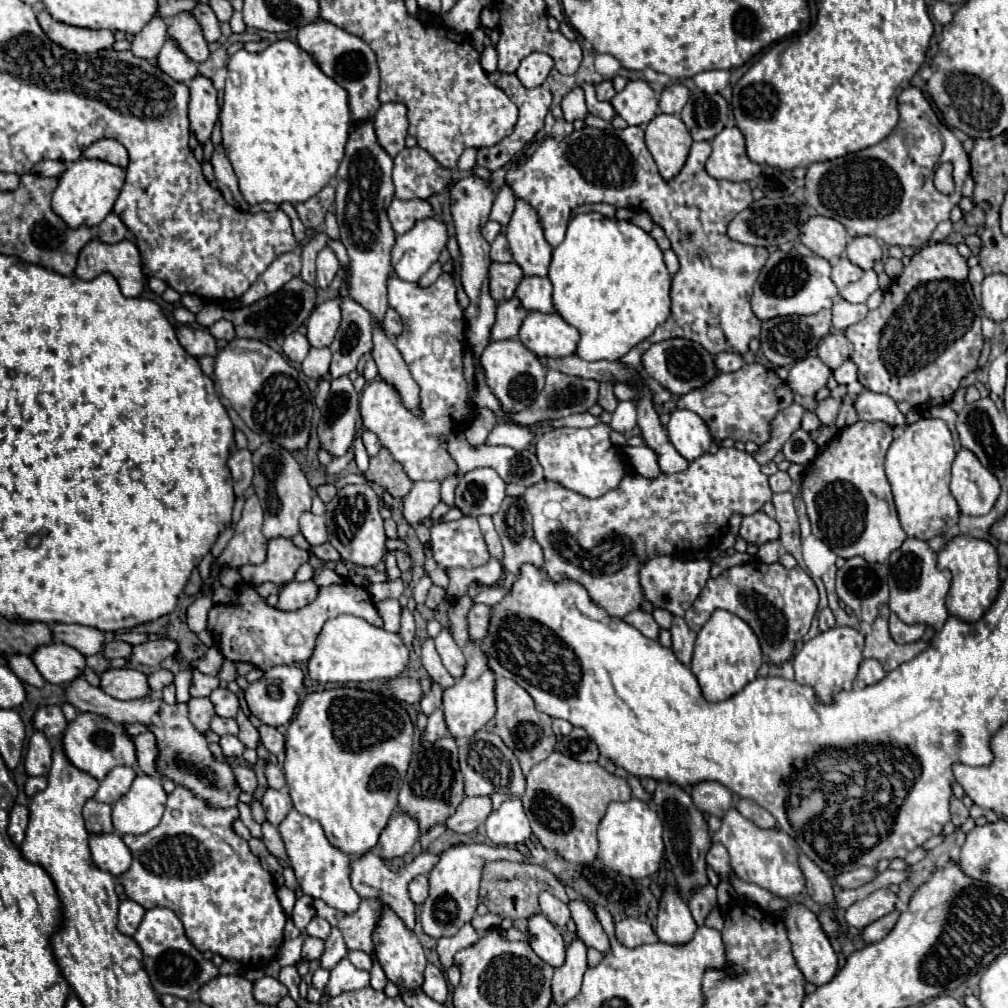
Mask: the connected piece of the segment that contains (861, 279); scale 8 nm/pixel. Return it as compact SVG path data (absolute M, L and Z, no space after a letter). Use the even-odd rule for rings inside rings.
M840 257L838 263L832 267L832 281L836 283L840 295L850 303L864 303L868 295L878 289L876 273L872 269L860 269L846 257Z

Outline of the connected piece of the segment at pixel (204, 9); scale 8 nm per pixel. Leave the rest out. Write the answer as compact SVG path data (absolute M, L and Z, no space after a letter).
M198 3L198 7L196 7L192 13L194 13L194 17L200 21L200 25L202 25L204 39L206 39L208 43L218 41L218 39L220 39L220 23L218 23L214 11L212 11L208 5Z

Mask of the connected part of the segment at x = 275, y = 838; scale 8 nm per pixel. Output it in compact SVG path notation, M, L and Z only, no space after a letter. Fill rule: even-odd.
M266 821L266 823L262 823L262 833L264 833L264 839L262 841L266 843L268 851L274 857L278 857L278 859L288 861L288 855L286 855L286 849L284 849L284 843L282 843L282 837L280 837L280 831Z

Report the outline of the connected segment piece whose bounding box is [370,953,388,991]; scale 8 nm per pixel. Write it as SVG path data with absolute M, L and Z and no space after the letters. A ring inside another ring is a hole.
M370 953L370 957L372 957L372 963L374 963L372 969L370 969L370 975L372 975L372 979L370 979L370 987L382 991L382 989L386 987L388 979L386 979L386 975L384 975L384 971L382 971L382 967L380 967L380 963L376 961L376 955Z

